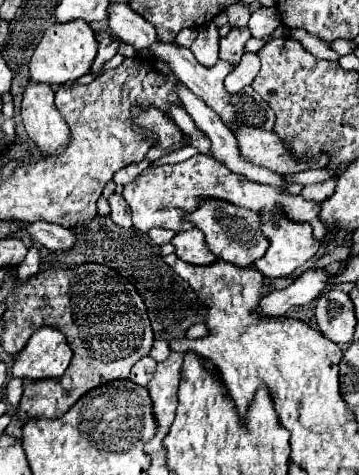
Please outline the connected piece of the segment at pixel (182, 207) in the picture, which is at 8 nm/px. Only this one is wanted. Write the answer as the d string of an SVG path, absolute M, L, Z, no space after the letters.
M196 154L180 164L166 164L166 166L156 166L144 170L134 182L124 186L122 196L126 198L130 212L132 212L132 222L134 228L140 230L150 230L150 228L172 228L172 230L190 230L192 224L188 224L182 218L182 212L190 212L198 206L198 198L220 198L220 200L230 200L232 204L248 210L272 210L276 206L284 208L284 214L296 222L308 222L314 230L314 238L320 242L326 242L328 228L318 220L320 206L316 202L308 202L302 196L290 196L282 194L278 186L266 186L258 182L250 182L248 178L240 174L232 174L224 164L216 162L212 156L206 154Z

